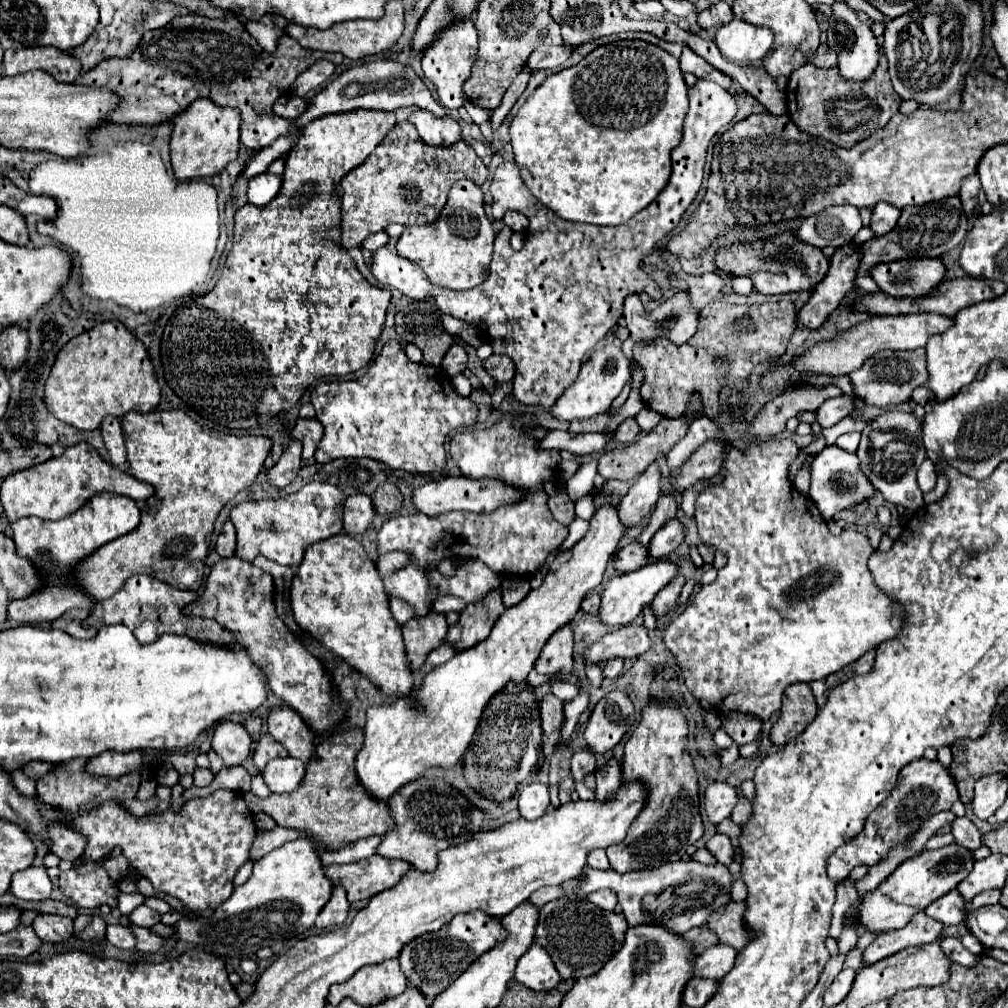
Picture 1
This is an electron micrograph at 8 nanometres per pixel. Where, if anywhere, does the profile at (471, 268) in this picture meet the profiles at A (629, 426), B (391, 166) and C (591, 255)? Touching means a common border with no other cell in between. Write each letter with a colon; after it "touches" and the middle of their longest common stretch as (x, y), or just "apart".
A: apart
B: touches (445, 201)
C: touches (446, 286)

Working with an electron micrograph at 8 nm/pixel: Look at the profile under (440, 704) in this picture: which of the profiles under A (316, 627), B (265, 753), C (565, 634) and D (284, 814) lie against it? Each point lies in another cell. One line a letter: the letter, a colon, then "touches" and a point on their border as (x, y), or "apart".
A: touches (404, 694)
B: apart
C: touches (548, 641)
D: touches (356, 772)

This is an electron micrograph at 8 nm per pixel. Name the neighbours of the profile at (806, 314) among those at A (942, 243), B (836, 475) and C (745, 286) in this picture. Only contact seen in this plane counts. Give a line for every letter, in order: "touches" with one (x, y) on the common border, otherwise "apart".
A: touches (859, 263)
B: apart
C: apart

